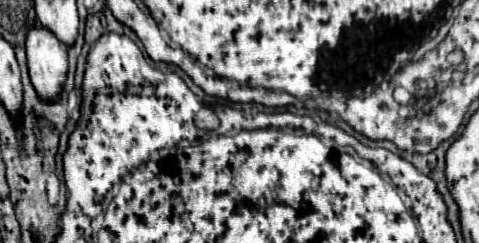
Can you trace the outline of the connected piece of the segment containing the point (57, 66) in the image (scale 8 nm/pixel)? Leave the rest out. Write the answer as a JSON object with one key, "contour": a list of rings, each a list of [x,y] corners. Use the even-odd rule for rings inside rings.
{"contour":[[[35,23],[27,33],[25,49],[35,91],[41,99],[57,99],[67,77],[67,47],[63,47],[47,27]]]}

